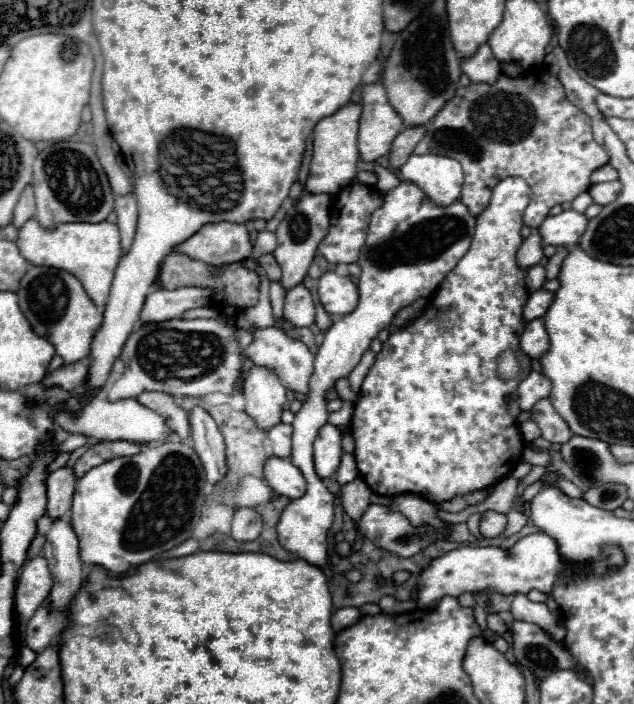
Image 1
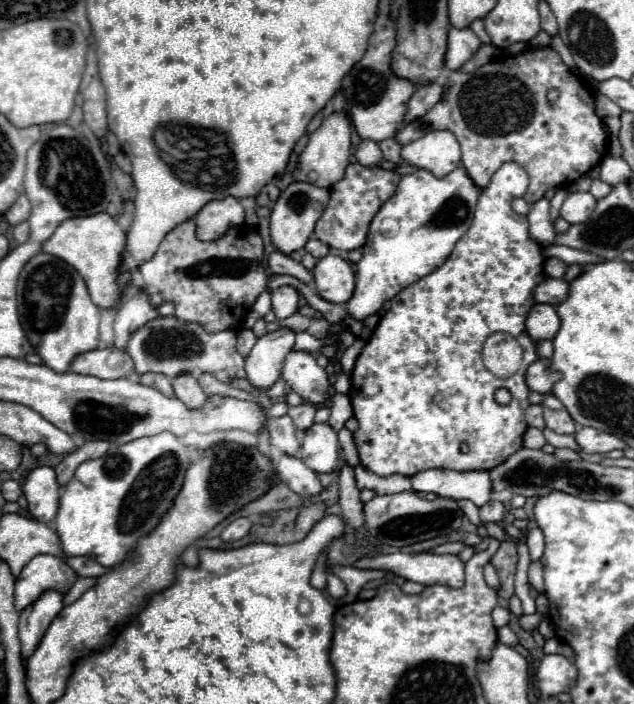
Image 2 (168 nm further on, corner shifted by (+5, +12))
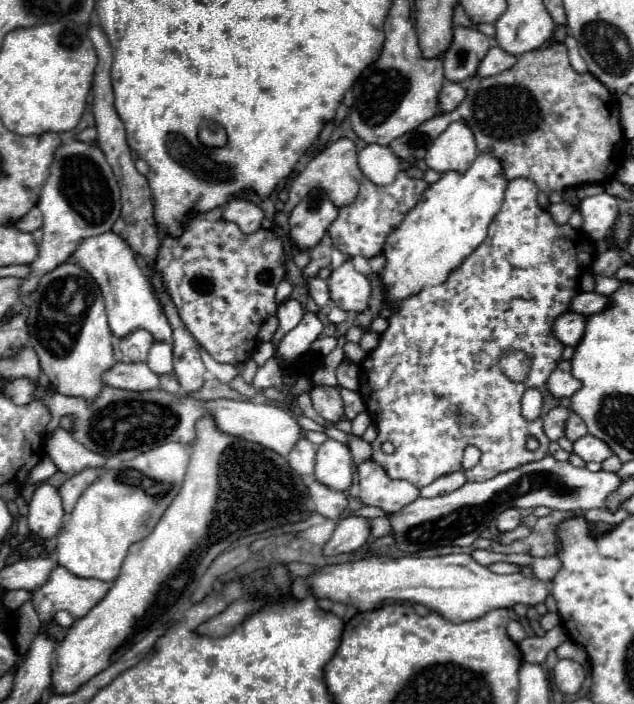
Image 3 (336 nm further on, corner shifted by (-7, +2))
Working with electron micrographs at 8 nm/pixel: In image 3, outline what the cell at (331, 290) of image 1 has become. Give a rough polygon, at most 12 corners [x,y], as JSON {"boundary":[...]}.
{"boundary":[[350,262],[332,270],[330,298],[346,312],[364,312],[370,280]]}

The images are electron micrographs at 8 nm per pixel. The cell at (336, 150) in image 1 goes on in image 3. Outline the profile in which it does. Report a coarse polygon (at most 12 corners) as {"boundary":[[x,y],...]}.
{"boundary":[[340,138],[290,186],[284,212],[312,188],[334,206],[354,202],[362,172],[356,146]]}

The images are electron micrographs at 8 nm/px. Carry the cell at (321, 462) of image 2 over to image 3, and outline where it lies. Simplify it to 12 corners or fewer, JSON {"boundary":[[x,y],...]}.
{"boundary":[[328,438],[314,476],[332,490],[352,484],[348,446]]}

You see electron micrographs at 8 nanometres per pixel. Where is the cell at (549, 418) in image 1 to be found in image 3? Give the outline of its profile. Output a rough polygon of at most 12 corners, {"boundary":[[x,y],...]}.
{"boundary":[[570,414],[566,424],[566,438],[578,440],[586,436],[584,420]]}

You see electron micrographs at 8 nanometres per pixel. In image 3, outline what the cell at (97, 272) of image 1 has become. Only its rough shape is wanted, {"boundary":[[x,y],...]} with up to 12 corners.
{"boundary":[[114,232],[84,240],[74,258],[98,282],[116,338],[172,328]]}

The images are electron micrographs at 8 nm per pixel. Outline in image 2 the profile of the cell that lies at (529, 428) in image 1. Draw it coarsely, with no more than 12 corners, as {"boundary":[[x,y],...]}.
{"boundary":[[530,406],[526,412],[528,426],[544,428],[542,408]]}

